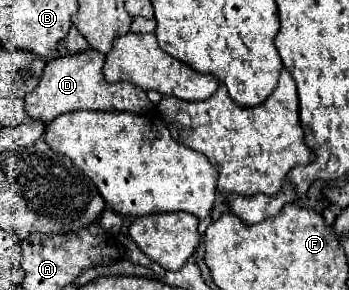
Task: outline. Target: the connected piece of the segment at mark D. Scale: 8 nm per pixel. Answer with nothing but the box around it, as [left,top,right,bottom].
[24,51,155,123]

